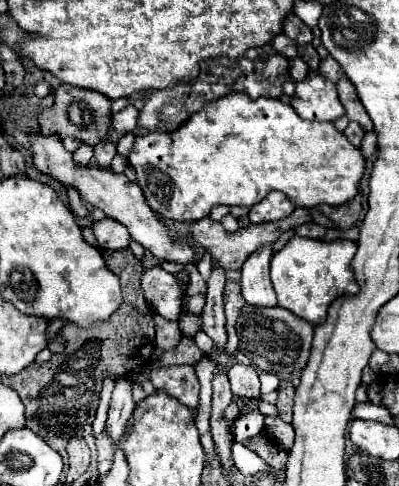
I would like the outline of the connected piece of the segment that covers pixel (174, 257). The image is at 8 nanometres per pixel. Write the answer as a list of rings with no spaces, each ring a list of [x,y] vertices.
[[[29,134],[29,142],[33,146],[33,166],[41,172],[51,176],[53,180],[61,182],[65,188],[75,188],[83,200],[93,204],[95,208],[103,210],[109,218],[127,226],[131,238],[139,242],[145,250],[153,256],[163,258],[167,262],[187,264],[193,262],[195,250],[185,242],[175,242],[169,238],[167,226],[159,220],[159,216],[145,204],[141,188],[137,182],[131,182],[125,174],[117,174],[111,168],[97,168],[97,166],[77,166],[73,162],[73,152],[65,150],[63,140],[59,136],[43,136],[43,134]]]

